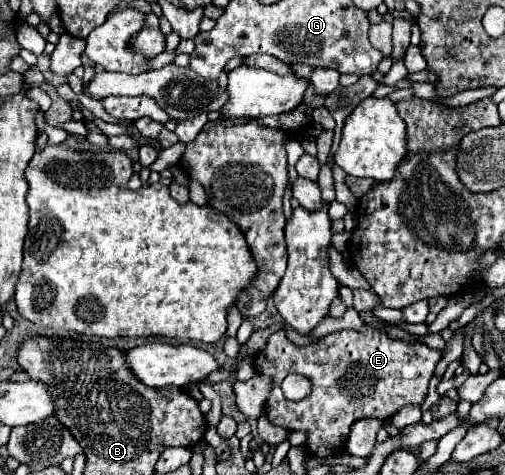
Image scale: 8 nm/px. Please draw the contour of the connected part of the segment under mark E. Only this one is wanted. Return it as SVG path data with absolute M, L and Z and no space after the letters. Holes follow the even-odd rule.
M364 325L360 331L336 331L312 345L298 347L294 345L284 331L276 331L270 335L268 345L254 357L254 369L262 375L270 375L274 379L274 387L266 401L266 415L274 425L282 425L288 431L306 431L306 451L314 457L328 457L328 455L342 455L346 453L346 439L354 421L364 417L392 417L404 405L420 405L428 393L428 383L434 375L436 363L442 359L438 349L430 349L424 343L408 343L404 339L390 339L384 329L376 329L372 325ZM298 373L312 381L312 391L308 397L300 401L288 401L282 391L280 383L286 375Z

